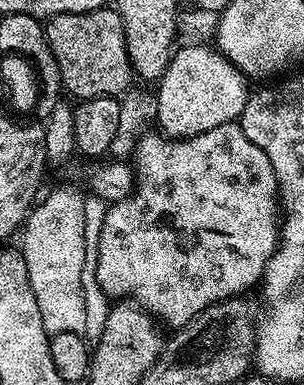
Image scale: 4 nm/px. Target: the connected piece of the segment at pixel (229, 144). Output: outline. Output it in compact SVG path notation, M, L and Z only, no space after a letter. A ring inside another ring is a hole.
M239 121L218 124L218 128L210 128L210 132L202 132L189 138L169 138L163 133L141 133L134 151L134 173L136 185L131 196L120 202L113 202L106 212L106 220L102 224L102 232L98 236L98 260L96 275L102 292L109 300L131 300L141 306L157 323L165 327L179 328L185 326L198 312L210 308L228 298L234 298L245 293L247 286L255 287L264 277L264 269L270 256L276 250L278 241L278 215L281 213L276 189L274 170L270 168L270 160L266 160L266 152L258 148L258 144L250 144L246 140L246 132L242 132Z

